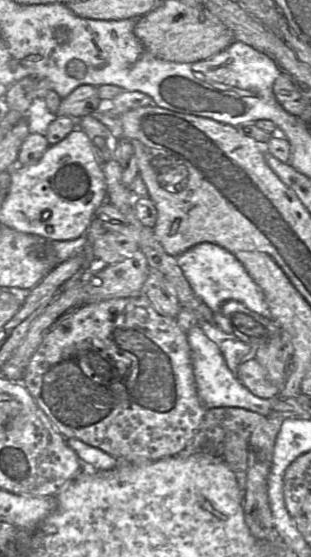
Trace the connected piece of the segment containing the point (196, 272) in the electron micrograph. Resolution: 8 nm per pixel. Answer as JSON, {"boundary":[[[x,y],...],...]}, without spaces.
{"boundary":[[[201,243],[179,255],[176,262],[192,291],[212,311],[213,316],[228,336],[233,337],[232,329],[227,319],[221,314],[221,307],[226,301],[240,302],[252,312],[271,318],[262,290],[237,258],[224,248],[212,243]]]}

